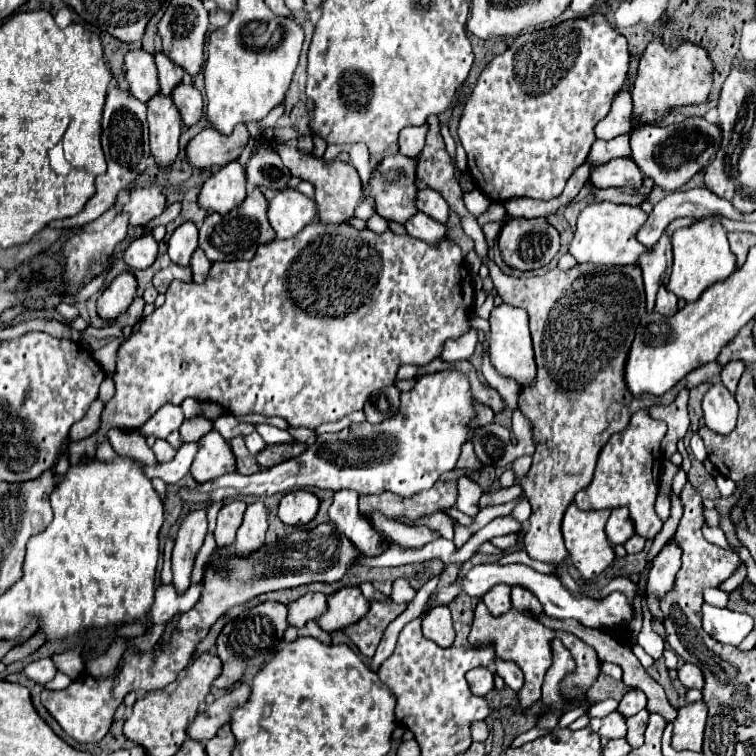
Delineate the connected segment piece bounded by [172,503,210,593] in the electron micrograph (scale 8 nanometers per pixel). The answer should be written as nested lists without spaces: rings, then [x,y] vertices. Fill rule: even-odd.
[[[206,503],[202,509],[190,511],[178,529],[178,537],[174,541],[172,551],[172,571],[174,571],[174,587],[178,593],[184,593],[190,587],[190,573],[194,565],[194,557],[198,549],[204,543],[208,519],[206,509],[210,503]]]

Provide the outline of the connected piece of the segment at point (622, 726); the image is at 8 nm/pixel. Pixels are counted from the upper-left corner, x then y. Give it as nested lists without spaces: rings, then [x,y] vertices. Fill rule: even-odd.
[[[612,711],[602,719],[590,719],[590,729],[606,739],[626,737],[626,717],[618,711]]]

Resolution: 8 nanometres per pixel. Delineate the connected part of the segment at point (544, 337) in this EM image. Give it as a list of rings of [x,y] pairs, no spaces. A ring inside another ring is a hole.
[[[492,261],[488,263],[488,269],[494,281],[494,289],[498,291],[502,301],[514,307],[524,307],[530,315],[530,333],[532,333],[534,359],[536,359],[536,379],[528,387],[522,387],[518,407],[532,421],[534,437],[542,441],[536,445],[530,471],[520,481],[524,497],[532,505],[532,515],[524,531],[524,551],[532,559],[558,565],[562,559],[568,557],[564,549],[562,533],[560,533],[560,521],[564,517],[564,509],[574,501],[574,495],[580,489],[588,487],[594,475],[598,453],[606,445],[606,441],[614,433],[620,433],[626,429],[630,415],[634,411],[650,407],[650,405],[670,405],[682,387],[692,389],[700,383],[714,381],[720,377],[722,367],[716,363],[702,365],[694,369],[692,373],[688,373],[688,377],[680,381],[678,387],[670,389],[662,397],[656,397],[650,393],[634,397],[628,391],[624,383],[624,365],[626,365],[630,345],[634,341],[634,331],[642,315],[646,313],[642,271],[638,263],[624,265],[624,267],[578,263],[568,271],[552,269],[542,277],[508,277]]]

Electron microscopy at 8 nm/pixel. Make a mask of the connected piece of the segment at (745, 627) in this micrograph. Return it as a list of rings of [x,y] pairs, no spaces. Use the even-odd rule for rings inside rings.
[[[702,605],[702,629],[720,643],[738,645],[750,631],[754,619],[744,613]]]

